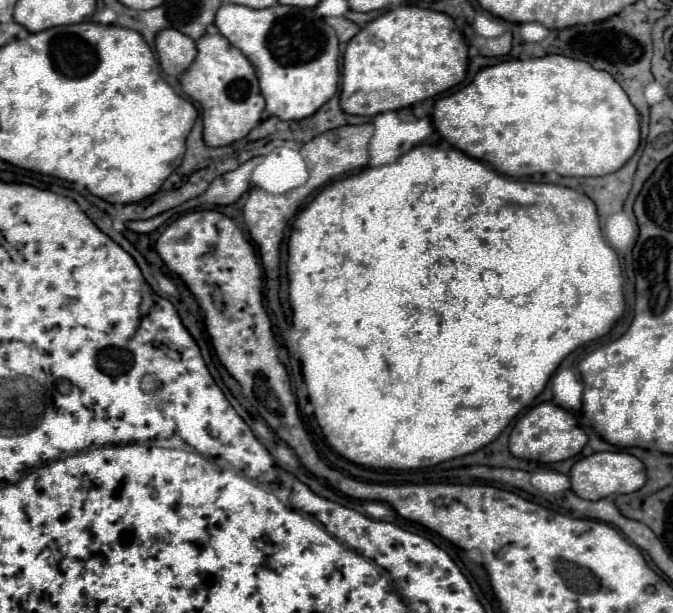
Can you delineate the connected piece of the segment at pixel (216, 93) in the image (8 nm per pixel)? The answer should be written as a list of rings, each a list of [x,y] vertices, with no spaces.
[[[207,33],[197,41],[197,57],[183,73],[181,89],[201,105],[203,141],[209,147],[225,147],[243,139],[253,127],[259,125],[265,111],[265,99],[261,97],[251,63],[219,33]]]

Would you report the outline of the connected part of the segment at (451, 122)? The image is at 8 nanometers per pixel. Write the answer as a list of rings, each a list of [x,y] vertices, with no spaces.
[[[547,55],[547,57],[541,57],[541,59],[523,59],[523,61],[521,59],[511,59],[511,61],[497,63],[497,65],[481,69],[467,87],[463,87],[461,91],[457,91],[449,97],[443,97],[435,103],[433,125],[439,131],[441,139],[449,141],[455,149],[463,151],[465,155],[471,155],[473,159],[489,163],[499,173],[516,178],[528,178],[535,175],[535,173],[549,173],[549,171],[555,171],[563,177],[609,175],[609,173],[619,171],[633,157],[633,153],[639,147],[639,113],[631,105],[631,101],[629,101],[627,93],[621,89],[621,85],[607,71],[593,69],[587,61],[577,61],[577,59],[563,57],[563,55]]]

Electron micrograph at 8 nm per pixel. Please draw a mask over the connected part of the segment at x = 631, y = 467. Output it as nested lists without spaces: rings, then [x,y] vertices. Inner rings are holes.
[[[593,453],[589,457],[583,457],[579,459],[571,473],[569,473],[569,479],[571,479],[571,489],[575,495],[579,495],[581,499],[589,499],[589,501],[595,501],[595,499],[603,499],[611,493],[633,493],[637,489],[641,489],[645,485],[645,465],[629,455],[629,453]]]

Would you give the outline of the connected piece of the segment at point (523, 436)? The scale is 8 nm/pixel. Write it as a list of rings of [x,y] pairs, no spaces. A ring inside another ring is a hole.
[[[539,403],[535,407],[531,407],[515,423],[511,437],[509,437],[509,451],[515,457],[531,459],[531,461],[539,461],[539,463],[557,463],[557,461],[571,459],[571,457],[579,455],[585,445],[587,445],[587,435],[579,427],[577,419],[569,411],[565,411],[553,403]]]

